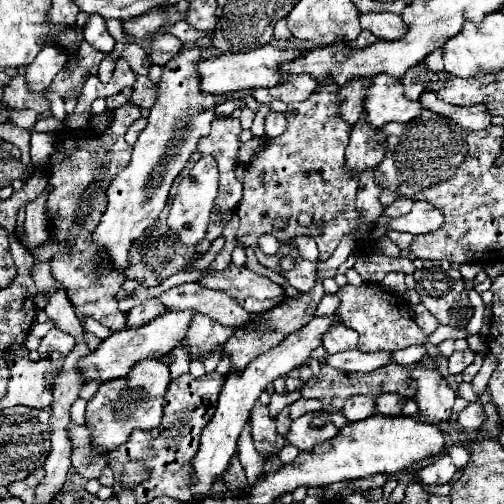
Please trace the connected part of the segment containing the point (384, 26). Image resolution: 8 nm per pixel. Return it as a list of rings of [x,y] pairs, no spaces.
[[[368,13],[360,17],[362,29],[372,31],[378,39],[396,41],[408,33],[408,25],[404,23],[402,15],[396,13]]]

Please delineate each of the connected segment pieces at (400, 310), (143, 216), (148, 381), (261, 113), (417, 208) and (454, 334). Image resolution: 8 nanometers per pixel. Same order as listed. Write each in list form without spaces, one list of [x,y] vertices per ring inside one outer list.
[[[362,283],[360,287],[344,285],[338,291],[342,303],[338,307],[340,321],[346,327],[352,327],[354,331],[360,333],[358,349],[366,353],[374,351],[400,351],[410,345],[420,345],[426,343],[426,333],[416,325],[416,321],[410,315],[410,309],[402,303],[402,299],[396,293],[384,291],[380,285],[366,285]]]
[[[184,45],[166,65],[162,65],[162,77],[156,91],[158,97],[150,109],[148,125],[134,143],[130,163],[106,189],[108,207],[92,233],[92,241],[102,247],[114,271],[124,271],[128,267],[130,247],[156,223],[160,211],[166,207],[168,191],[188,163],[190,155],[196,151],[198,139],[210,133],[216,101],[214,95],[202,93],[200,89],[200,75],[196,67],[202,59],[206,59],[206,47]]]
[[[144,359],[132,367],[122,379],[104,381],[86,407],[86,425],[94,431],[94,447],[102,451],[114,451],[128,441],[134,429],[154,429],[164,415],[166,391],[170,385],[170,369],[162,359]]]
[[[262,104],[258,109],[257,113],[255,114],[255,118],[250,128],[251,133],[255,137],[262,137],[265,134],[264,123],[265,123],[265,117],[267,115],[265,113],[268,113],[268,111],[270,111],[269,108],[267,107],[268,105],[265,106],[264,108],[264,104]]]
[[[416,201],[408,215],[402,215],[396,219],[388,219],[382,215],[378,219],[378,225],[382,225],[382,223],[390,223],[390,229],[396,229],[396,231],[424,235],[424,233],[432,233],[432,231],[440,229],[444,223],[444,215],[440,213],[440,209],[432,207],[432,203]]]
[[[440,325],[434,333],[428,335],[428,341],[434,343],[434,345],[438,345],[438,343],[442,343],[444,339],[460,339],[460,337],[468,337],[468,333],[462,331],[462,329],[454,329],[454,327],[444,327],[444,325]]]

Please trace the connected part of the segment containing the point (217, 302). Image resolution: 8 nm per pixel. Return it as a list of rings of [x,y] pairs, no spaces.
[[[184,283],[178,285],[166,293],[160,295],[160,301],[168,309],[192,309],[204,315],[210,315],[212,319],[230,325],[230,327],[242,327],[250,313],[244,311],[236,299],[230,295],[224,295],[222,291],[212,291],[206,287],[200,287],[198,283]]]

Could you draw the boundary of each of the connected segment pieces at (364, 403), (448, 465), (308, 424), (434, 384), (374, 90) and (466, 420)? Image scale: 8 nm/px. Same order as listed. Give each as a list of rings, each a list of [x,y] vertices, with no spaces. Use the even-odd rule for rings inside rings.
[[[356,395],[356,397],[348,399],[348,403],[342,409],[342,415],[348,421],[358,421],[358,419],[366,419],[368,415],[374,415],[374,411],[376,411],[374,399],[366,397],[366,395]]]
[[[442,455],[436,461],[422,467],[416,473],[416,477],[424,485],[444,485],[444,483],[448,483],[452,479],[454,473],[456,473],[456,467],[454,467],[450,455]]]
[[[326,411],[306,413],[300,419],[292,421],[292,427],[286,435],[286,443],[298,447],[300,451],[314,451],[318,443],[330,441],[338,433],[338,427],[330,421],[330,415]]]
[[[416,365],[410,371],[410,379],[416,385],[414,401],[416,401],[418,409],[420,409],[420,413],[430,423],[446,421],[450,417],[450,413],[452,413],[456,393],[448,387],[448,383],[440,375],[440,371],[434,369],[434,367]]]
[[[380,73],[374,77],[374,83],[368,89],[368,95],[364,101],[364,111],[366,111],[368,123],[372,127],[380,129],[382,125],[386,125],[390,121],[398,121],[398,123],[412,121],[412,119],[420,117],[420,113],[424,109],[422,109],[420,101],[406,99],[400,79]]]
[[[472,401],[472,403],[468,403],[468,407],[466,407],[464,411],[460,411],[458,423],[460,423],[466,431],[474,433],[474,431],[482,425],[484,417],[486,417],[486,415],[484,415],[484,409],[482,409],[480,401]]]

